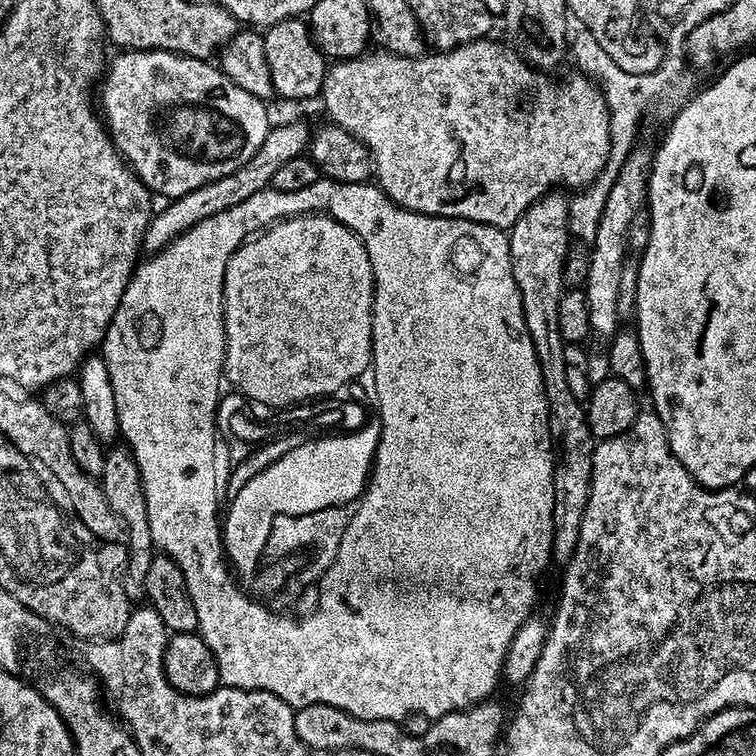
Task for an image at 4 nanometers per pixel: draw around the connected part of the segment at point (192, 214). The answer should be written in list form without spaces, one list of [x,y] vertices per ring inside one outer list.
[[[292,120],[289,124],[280,124],[269,127],[266,138],[250,162],[238,166],[234,174],[226,174],[226,178],[218,178],[198,190],[194,190],[185,196],[175,197],[171,201],[169,208],[164,208],[153,215],[148,224],[148,229],[144,235],[143,251],[148,254],[161,252],[171,240],[181,236],[186,230],[190,230],[202,218],[210,218],[222,210],[230,210],[230,206],[238,206],[238,202],[246,202],[250,194],[256,194],[258,190],[271,185],[274,174],[285,162],[290,162],[290,158],[305,155],[310,144],[310,128],[307,128],[300,120]]]

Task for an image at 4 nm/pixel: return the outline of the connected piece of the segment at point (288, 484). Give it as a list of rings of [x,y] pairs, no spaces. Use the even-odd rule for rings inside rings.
[[[368,422],[356,431],[333,435],[330,443],[299,449],[292,446],[288,454],[278,457],[273,464],[263,465],[259,469],[260,532],[268,532],[268,516],[273,516],[275,512],[312,511],[313,508],[354,496],[360,491],[364,473],[372,470],[379,441],[379,423]]]

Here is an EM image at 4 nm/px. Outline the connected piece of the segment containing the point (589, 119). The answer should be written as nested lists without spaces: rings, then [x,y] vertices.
[[[492,39],[470,40],[466,44],[459,44],[457,48],[433,51],[433,56],[431,54],[395,56],[393,52],[383,50],[369,51],[367,54],[354,56],[350,60],[333,63],[333,68],[331,65],[327,69],[322,89],[322,101],[324,100],[324,108],[328,111],[327,119],[342,130],[354,134],[354,138],[358,138],[368,147],[372,155],[372,167],[378,186],[398,208],[421,212],[427,216],[462,218],[486,226],[511,230],[518,222],[520,215],[535,200],[561,186],[565,189],[583,190],[592,184],[607,166],[608,156],[611,153],[610,118],[601,85],[584,74],[568,76],[559,84],[558,81],[535,72],[515,52],[517,51],[515,47],[507,48],[506,45]]]

